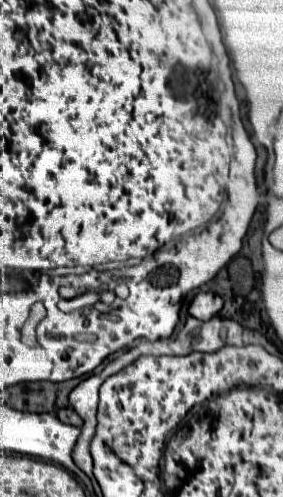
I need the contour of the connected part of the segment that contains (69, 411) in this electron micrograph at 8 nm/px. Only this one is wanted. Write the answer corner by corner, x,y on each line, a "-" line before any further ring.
63,408
63,410
57,412
57,416
59,416
59,420
65,422
65,424
73,424
73,426
81,426
81,424
83,424
83,420
79,418
79,414
77,414
73,408

